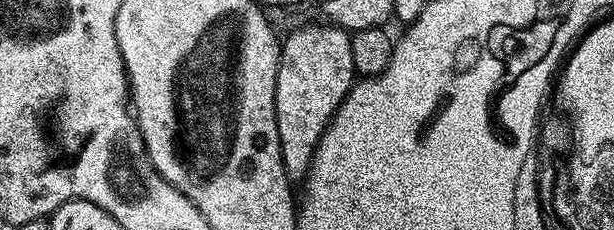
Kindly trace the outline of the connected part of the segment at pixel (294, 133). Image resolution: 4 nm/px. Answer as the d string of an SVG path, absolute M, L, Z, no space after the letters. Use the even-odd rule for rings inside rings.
M329 21L310 23L280 43L276 81L276 125L280 129L280 153L292 181L305 180L320 137L331 117L356 82L352 61L351 32Z

